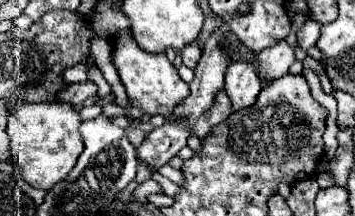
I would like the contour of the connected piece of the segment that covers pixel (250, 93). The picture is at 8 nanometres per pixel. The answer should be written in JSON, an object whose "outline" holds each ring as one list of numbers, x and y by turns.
{"outline":[[238,59,230,63,230,67,226,69,226,93,232,101,234,111,250,107,258,97,260,89,262,83,258,81,256,67,250,61]]}

